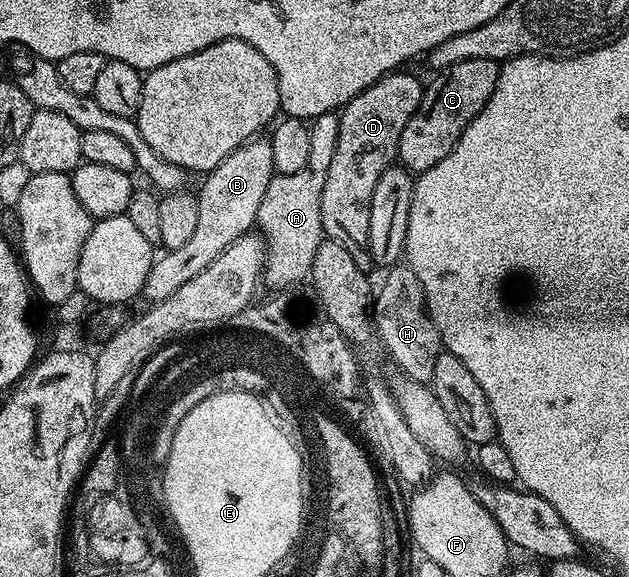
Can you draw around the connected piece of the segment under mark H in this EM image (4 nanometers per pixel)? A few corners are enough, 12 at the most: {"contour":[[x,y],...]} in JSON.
{"contour":[[406,266],[378,285],[376,329],[406,379],[441,353],[423,287]]}

